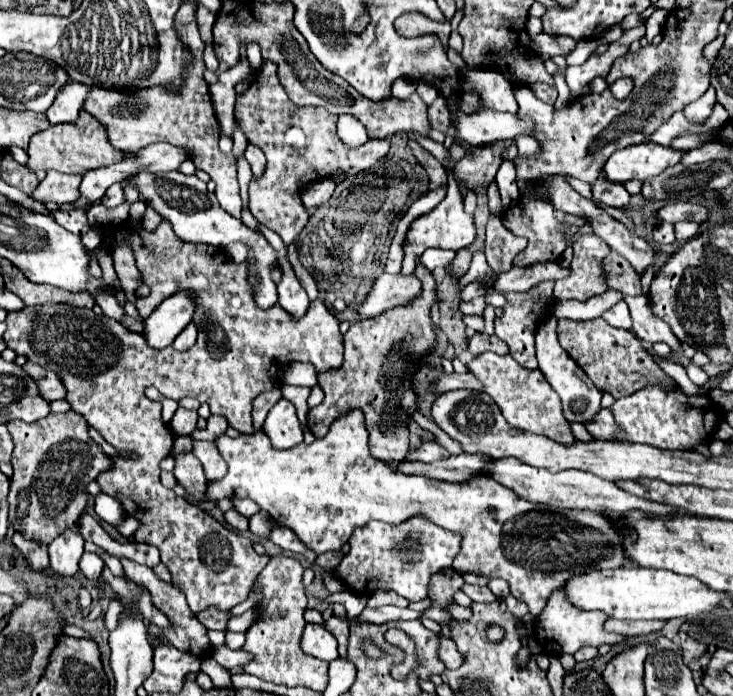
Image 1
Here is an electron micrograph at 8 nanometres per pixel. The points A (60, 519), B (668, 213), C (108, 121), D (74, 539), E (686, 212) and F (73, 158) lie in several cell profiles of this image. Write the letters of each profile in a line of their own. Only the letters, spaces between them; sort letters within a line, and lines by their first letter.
A
B E
C
D
F

